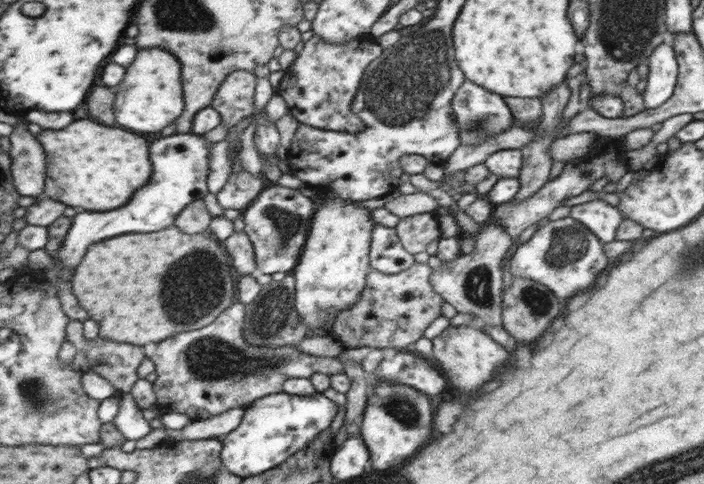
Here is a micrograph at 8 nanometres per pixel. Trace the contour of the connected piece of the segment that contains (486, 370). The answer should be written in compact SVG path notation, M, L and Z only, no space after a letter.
M471 325L448 326L438 336L431 339L432 353L429 360L435 362L439 370L443 370L451 380L451 386L457 392L473 394L481 384L485 384L493 372L507 364L509 352L490 337L487 332L481 331Z

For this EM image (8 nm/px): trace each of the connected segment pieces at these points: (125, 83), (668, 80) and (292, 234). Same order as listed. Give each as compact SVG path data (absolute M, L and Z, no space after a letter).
M159 48L137 49L133 62L125 68L125 77L115 90L115 122L133 132L159 132L182 114L183 98L181 88L184 82L182 66L170 51Z
M669 43L658 44L645 59L647 80L643 97L643 108L655 109L665 104L677 88L677 55Z
M275 184L262 190L252 204L247 205L241 214L243 218L243 232L249 236L253 244L254 258L257 261L257 273L275 274L287 272L298 264L297 258L302 254L303 242L306 242L310 231L309 220L313 220L313 202L309 197L301 196L297 189L291 189Z

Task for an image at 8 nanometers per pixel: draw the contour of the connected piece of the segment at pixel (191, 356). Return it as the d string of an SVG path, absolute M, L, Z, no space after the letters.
M236 302L219 314L209 325L197 330L189 330L183 334L175 334L175 338L167 338L167 342L156 342L153 354L147 358L153 362L156 378L153 385L155 406L158 412L179 412L185 414L189 421L206 420L232 408L239 408L266 394L282 391L282 386L290 378L309 378L313 372L321 374L343 373L343 363L336 357L309 356L297 350L297 346L251 346L244 337L242 326L245 320L245 305Z

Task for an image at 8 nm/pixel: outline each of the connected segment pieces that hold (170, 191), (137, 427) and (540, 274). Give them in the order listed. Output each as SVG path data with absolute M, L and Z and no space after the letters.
M173 133L159 138L151 144L151 162L155 162L155 174L151 173L151 182L143 186L143 190L135 192L135 198L121 206L119 210L111 212L79 212L79 216L72 220L72 226L63 241L59 260L75 272L75 268L83 262L87 248L109 240L119 234L129 232L157 232L174 225L177 216L190 202L198 201L208 193L206 187L209 174L209 150L211 142L205 141L201 135L189 133Z
M130 393L120 395L118 411L111 422L126 440L137 441L151 431L147 420L143 420L141 411Z
M568 216L555 221L548 221L545 226L537 227L532 236L515 249L510 259L511 276L512 278L529 278L533 282L546 286L553 292L555 298L567 300L573 294L585 290L597 278L597 274L609 264L609 257L601 248L602 243L592 231L582 223L576 222L574 218Z

